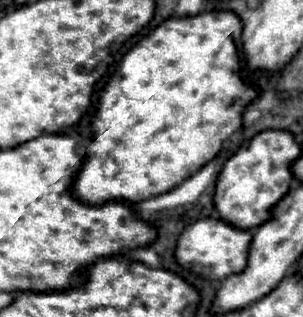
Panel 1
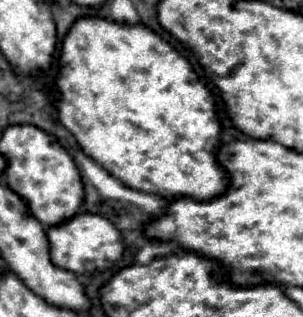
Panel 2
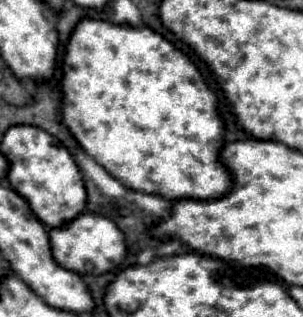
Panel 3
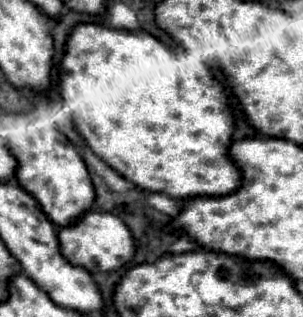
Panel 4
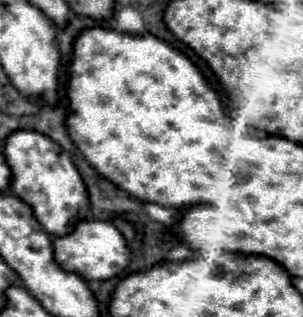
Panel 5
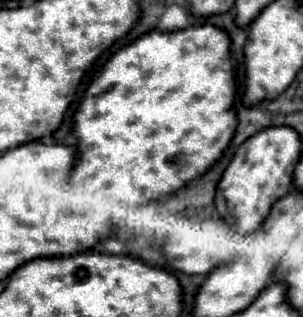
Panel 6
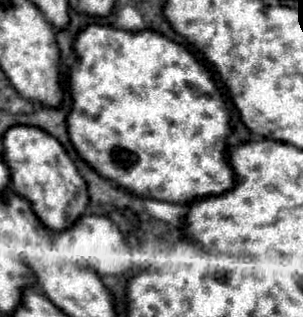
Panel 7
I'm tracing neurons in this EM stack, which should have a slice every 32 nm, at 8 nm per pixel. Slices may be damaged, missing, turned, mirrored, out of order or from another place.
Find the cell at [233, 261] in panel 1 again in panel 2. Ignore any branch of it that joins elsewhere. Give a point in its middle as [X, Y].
[88, 244]

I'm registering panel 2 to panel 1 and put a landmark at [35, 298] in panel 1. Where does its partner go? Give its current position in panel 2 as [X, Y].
[260, 293]

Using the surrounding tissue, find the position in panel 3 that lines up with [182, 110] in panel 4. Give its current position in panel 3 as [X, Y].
[176, 113]

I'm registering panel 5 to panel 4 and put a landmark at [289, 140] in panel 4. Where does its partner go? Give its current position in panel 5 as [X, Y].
[284, 138]

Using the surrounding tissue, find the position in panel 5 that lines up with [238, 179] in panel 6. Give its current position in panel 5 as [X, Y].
[68, 183]

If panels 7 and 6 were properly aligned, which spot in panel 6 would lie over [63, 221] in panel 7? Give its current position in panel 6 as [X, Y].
[238, 225]

